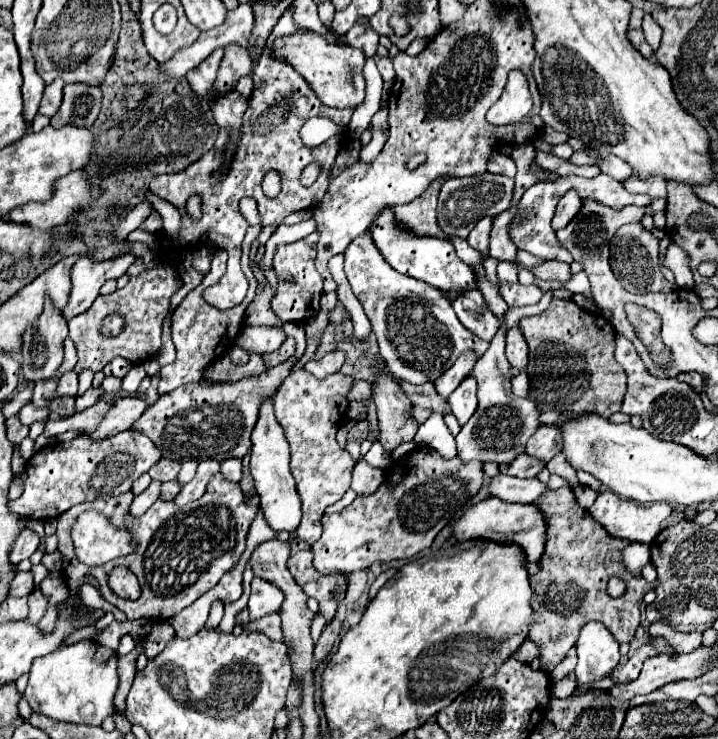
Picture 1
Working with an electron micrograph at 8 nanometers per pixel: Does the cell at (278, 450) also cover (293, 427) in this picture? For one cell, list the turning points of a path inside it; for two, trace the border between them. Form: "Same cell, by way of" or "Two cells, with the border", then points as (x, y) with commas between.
Two cells, with the border (273, 398), (276, 419), (284, 428), (284, 435), (289, 443), (290, 471), (294, 476), (301, 499), (301, 521), (296, 528)

